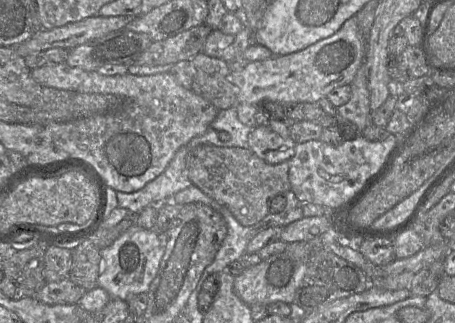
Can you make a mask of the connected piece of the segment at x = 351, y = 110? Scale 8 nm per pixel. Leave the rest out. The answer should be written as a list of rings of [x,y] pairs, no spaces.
[[[364,62],[350,83],[351,97],[349,101],[337,108],[338,114],[356,125],[361,132],[370,124],[370,98],[367,88]]]

